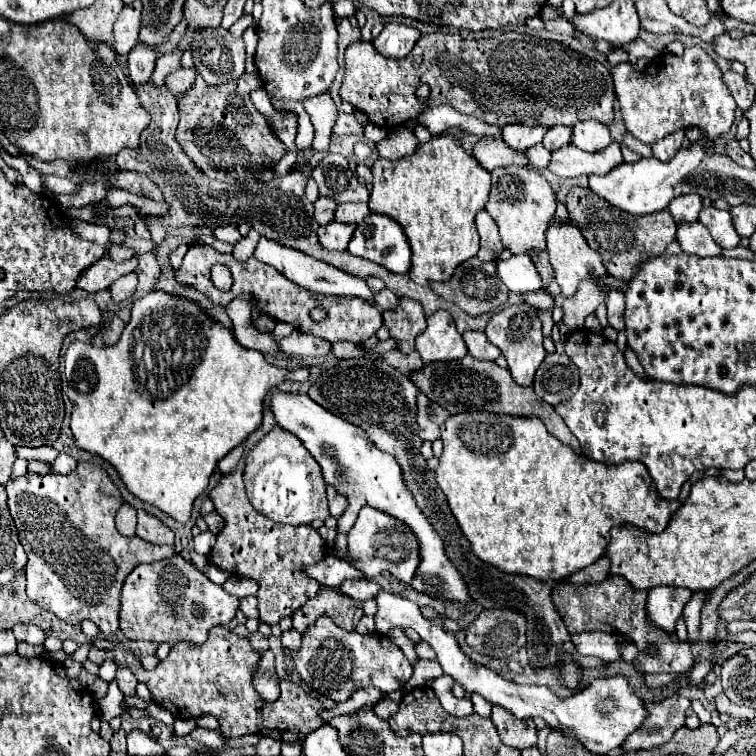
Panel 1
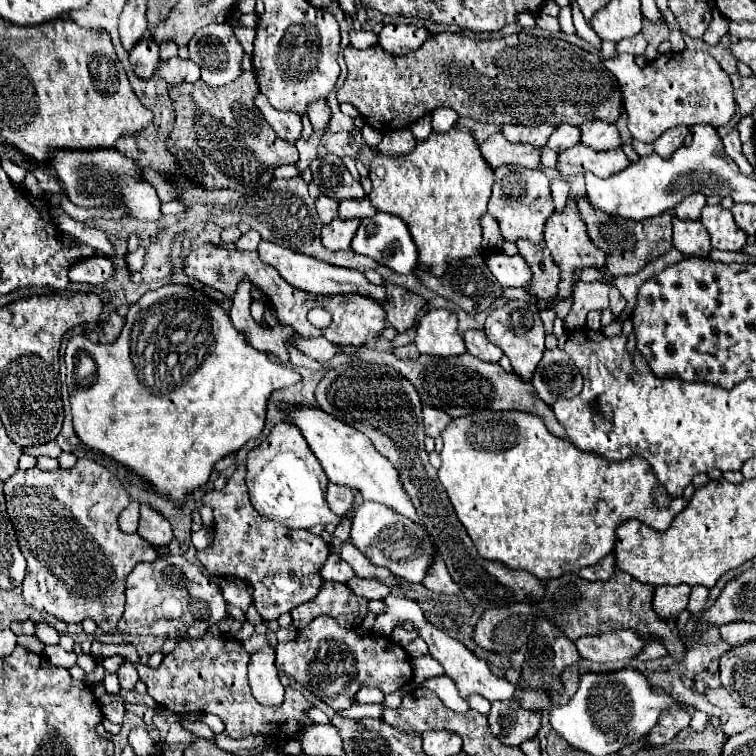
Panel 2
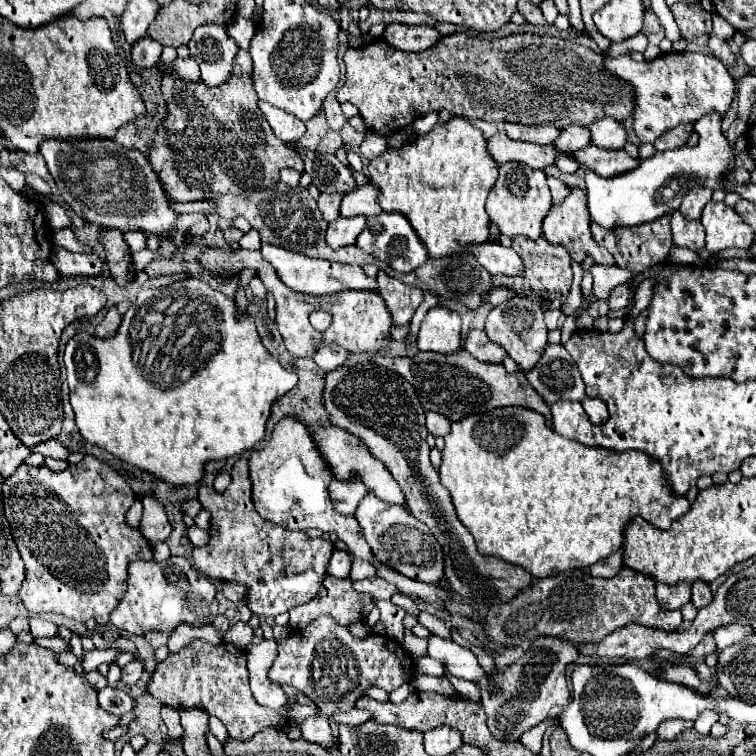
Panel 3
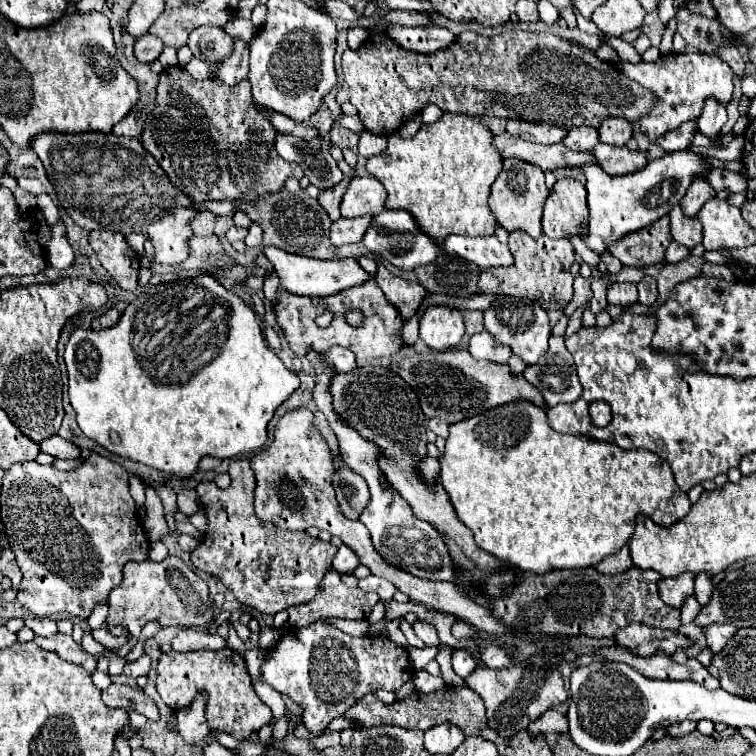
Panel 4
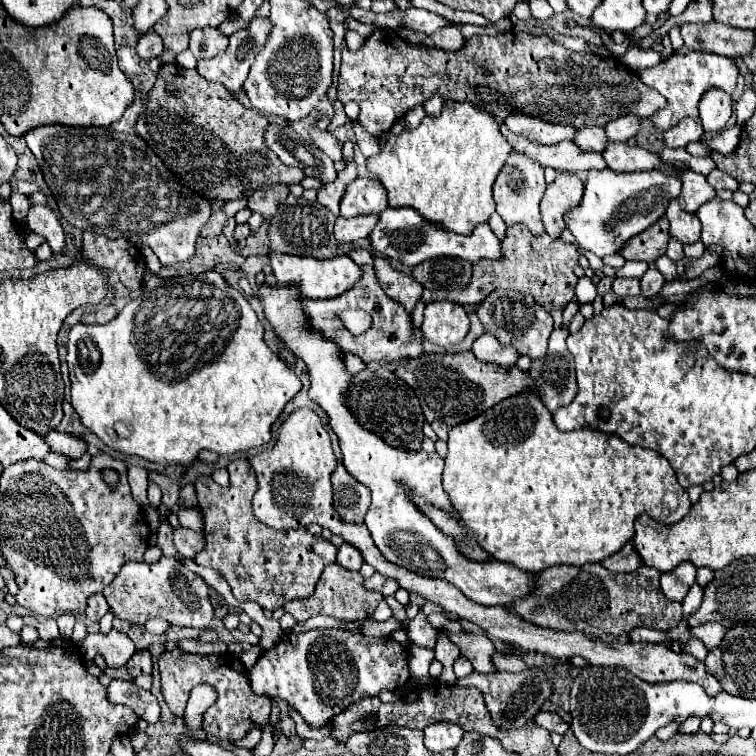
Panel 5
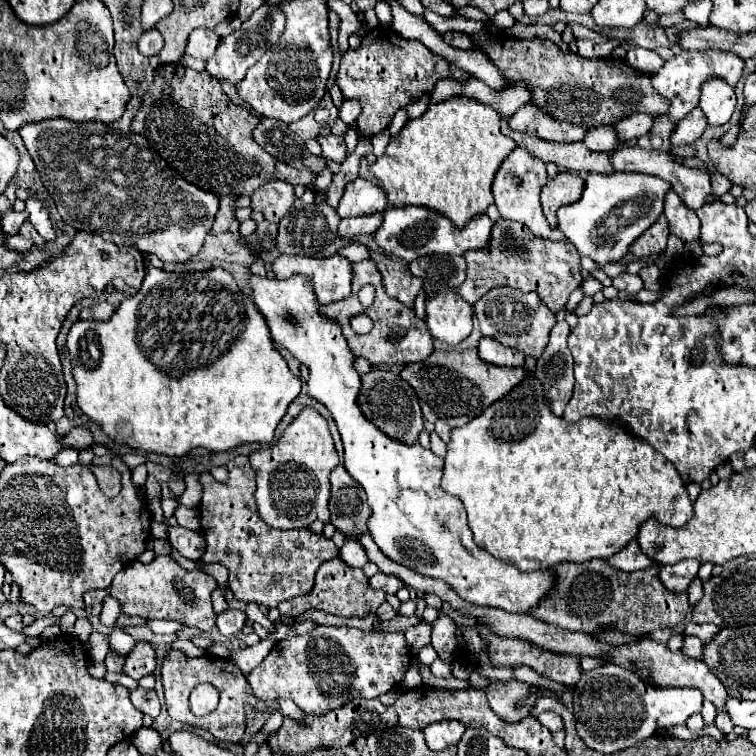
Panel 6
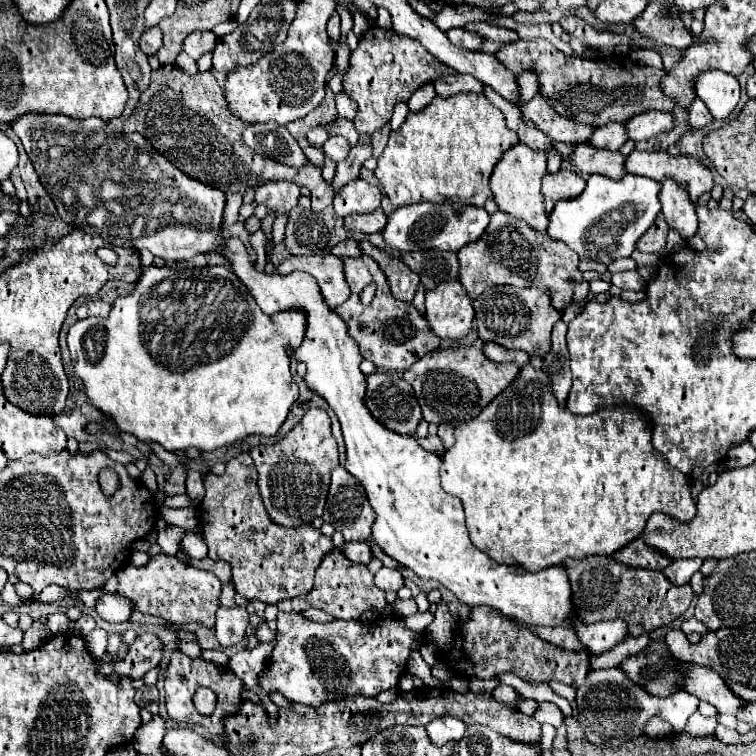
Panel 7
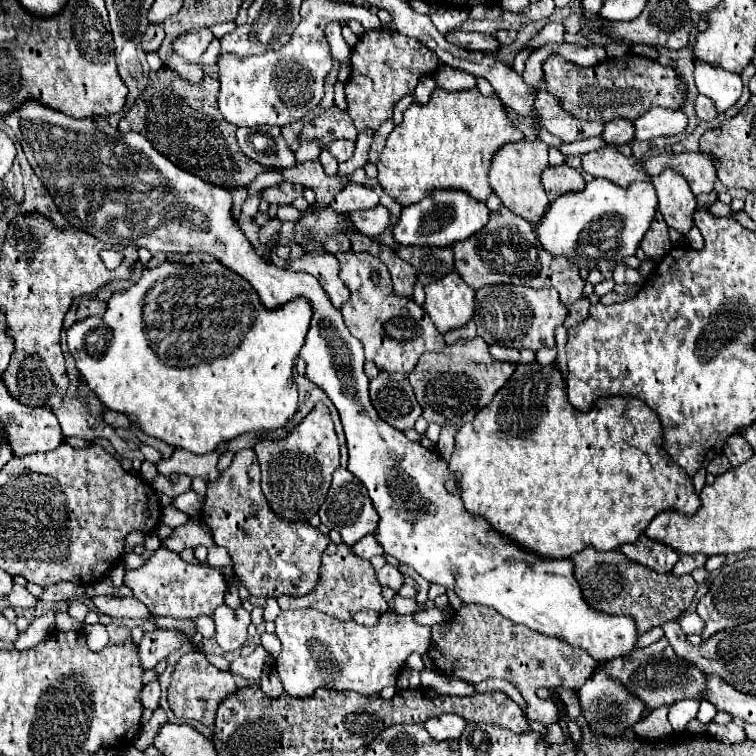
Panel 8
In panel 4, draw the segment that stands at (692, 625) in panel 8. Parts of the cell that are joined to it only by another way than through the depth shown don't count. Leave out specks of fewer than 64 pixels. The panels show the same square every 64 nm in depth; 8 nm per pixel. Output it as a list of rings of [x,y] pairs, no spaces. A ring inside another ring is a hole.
[[[710,624],[708,628],[702,628],[702,632],[704,632],[704,636],[706,636],[708,648],[716,654],[716,652],[720,652],[720,650],[724,648],[724,644],[726,644],[728,638],[736,632],[736,628],[734,628],[734,626],[728,626],[728,624],[724,624],[724,626],[720,626],[720,624]]]

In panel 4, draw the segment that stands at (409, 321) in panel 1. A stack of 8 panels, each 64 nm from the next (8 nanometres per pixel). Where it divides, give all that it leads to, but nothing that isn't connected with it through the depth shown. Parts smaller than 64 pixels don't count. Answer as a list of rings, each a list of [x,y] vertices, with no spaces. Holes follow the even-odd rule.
[[[378,264],[378,272],[376,272],[376,282],[382,288],[382,292],[386,294],[388,302],[392,302],[404,320],[408,320],[410,316],[416,314],[416,310],[420,308],[426,290],[418,284],[418,282],[410,282],[404,280],[396,274],[392,274],[384,264]]]

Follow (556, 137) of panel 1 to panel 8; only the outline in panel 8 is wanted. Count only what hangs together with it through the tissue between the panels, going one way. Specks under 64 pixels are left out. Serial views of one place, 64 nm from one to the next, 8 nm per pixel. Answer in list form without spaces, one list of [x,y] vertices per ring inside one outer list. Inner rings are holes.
[[[610,120],[610,122],[606,122],[604,132],[602,132],[602,138],[604,138],[610,146],[632,142],[632,140],[634,140],[632,122],[630,122],[630,120]]]

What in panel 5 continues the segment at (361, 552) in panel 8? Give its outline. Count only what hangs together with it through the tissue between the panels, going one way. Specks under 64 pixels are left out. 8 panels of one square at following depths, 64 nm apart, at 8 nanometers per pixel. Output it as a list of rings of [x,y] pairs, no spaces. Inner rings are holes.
[[[344,542],[340,548],[338,548],[338,558],[336,562],[346,568],[346,570],[360,570],[362,564],[364,564],[364,558],[360,556],[360,550],[358,548],[352,548],[352,544]]]

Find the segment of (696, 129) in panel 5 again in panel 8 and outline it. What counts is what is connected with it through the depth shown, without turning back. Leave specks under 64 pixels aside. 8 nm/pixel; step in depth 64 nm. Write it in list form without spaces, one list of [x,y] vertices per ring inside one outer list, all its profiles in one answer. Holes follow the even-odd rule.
[[[698,96],[696,98],[696,116],[700,120],[712,120],[718,116],[716,106],[712,104],[712,100],[708,100],[708,96]]]

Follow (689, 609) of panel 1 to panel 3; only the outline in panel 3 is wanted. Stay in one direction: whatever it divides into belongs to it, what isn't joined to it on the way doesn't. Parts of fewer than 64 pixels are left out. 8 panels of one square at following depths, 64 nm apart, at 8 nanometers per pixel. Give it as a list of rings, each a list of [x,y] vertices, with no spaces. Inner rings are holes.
[[[696,580],[696,584],[692,584],[692,602],[696,608],[706,606],[712,600],[712,592],[710,586],[704,584],[704,580]]]

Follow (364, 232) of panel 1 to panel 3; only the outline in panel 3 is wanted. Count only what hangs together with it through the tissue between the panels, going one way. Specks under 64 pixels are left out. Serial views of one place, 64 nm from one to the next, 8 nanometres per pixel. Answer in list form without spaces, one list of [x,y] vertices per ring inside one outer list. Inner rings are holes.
[[[380,212],[378,216],[368,216],[366,228],[364,232],[358,236],[356,244],[372,254],[374,258],[382,260],[384,264],[392,266],[398,272],[412,272],[414,268],[422,266],[426,260],[430,260],[428,250],[424,248],[424,242],[420,242],[420,238],[416,238],[416,232],[412,228],[412,224],[406,220],[404,214],[390,214],[390,212]]]

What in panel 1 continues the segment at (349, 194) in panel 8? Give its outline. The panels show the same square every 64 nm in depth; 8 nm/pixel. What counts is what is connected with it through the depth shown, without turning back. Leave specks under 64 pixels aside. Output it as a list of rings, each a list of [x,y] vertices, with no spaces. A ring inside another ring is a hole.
[[[338,204],[336,220],[338,222],[360,222],[370,214],[368,204]]]

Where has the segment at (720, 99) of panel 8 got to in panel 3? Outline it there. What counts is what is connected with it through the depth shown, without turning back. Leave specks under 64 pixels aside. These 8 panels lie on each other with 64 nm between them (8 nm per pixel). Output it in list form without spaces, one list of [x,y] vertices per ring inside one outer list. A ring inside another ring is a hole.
[[[718,112],[702,116],[694,124],[694,130],[698,130],[700,136],[698,146],[694,148],[682,146],[668,152],[656,152],[652,158],[642,160],[636,170],[626,174],[604,178],[604,176],[596,176],[596,172],[586,168],[584,174],[586,174],[588,208],[592,222],[600,224],[606,232],[624,226],[640,226],[664,214],[674,212],[680,206],[682,198],[694,186],[708,186],[716,190],[722,180],[722,174],[726,174],[734,162],[734,156],[730,154],[728,148],[728,140],[722,134],[720,126],[722,126],[722,116]]]

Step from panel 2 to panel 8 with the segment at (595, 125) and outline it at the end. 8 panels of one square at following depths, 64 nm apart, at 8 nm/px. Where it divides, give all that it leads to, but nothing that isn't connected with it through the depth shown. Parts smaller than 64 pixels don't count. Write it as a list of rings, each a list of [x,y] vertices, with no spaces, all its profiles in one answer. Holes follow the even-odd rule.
[[[652,108],[638,120],[634,120],[636,138],[638,140],[652,140],[662,136],[678,136],[686,130],[688,118],[682,110],[664,110]]]

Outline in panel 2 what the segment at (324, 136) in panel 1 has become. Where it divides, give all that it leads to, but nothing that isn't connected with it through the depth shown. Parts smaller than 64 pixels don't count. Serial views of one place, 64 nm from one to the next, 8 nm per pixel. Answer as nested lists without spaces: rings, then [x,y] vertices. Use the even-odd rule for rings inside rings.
[[[326,100],[312,102],[308,106],[308,118],[310,118],[314,128],[326,128],[328,126],[328,118],[330,118],[330,108],[328,108]]]

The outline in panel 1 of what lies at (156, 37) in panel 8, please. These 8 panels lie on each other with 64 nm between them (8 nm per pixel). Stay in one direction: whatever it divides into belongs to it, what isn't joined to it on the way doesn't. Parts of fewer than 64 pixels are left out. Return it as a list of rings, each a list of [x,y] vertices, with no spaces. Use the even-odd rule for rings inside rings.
[[[138,44],[128,54],[128,72],[132,84],[144,84],[150,80],[156,66],[156,50],[148,48],[146,44]]]

